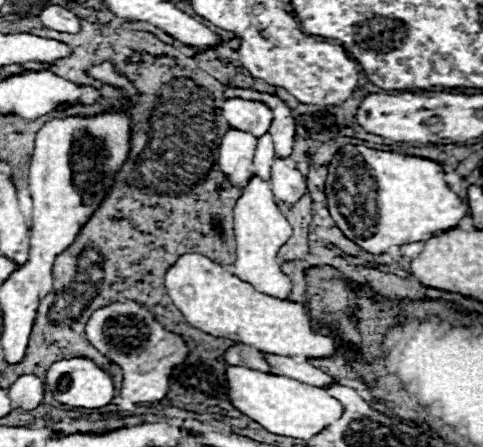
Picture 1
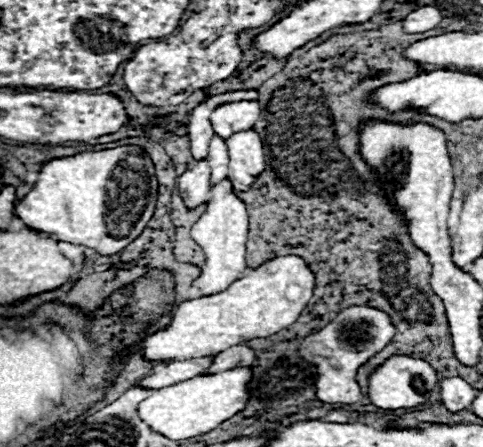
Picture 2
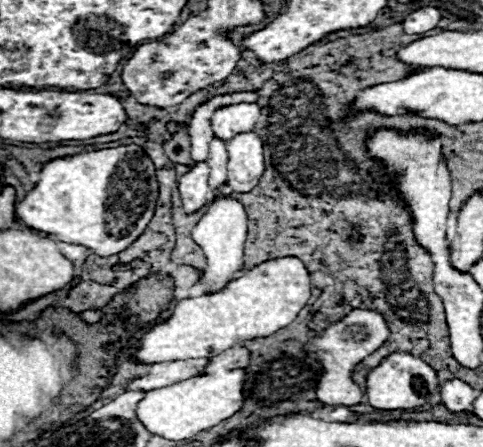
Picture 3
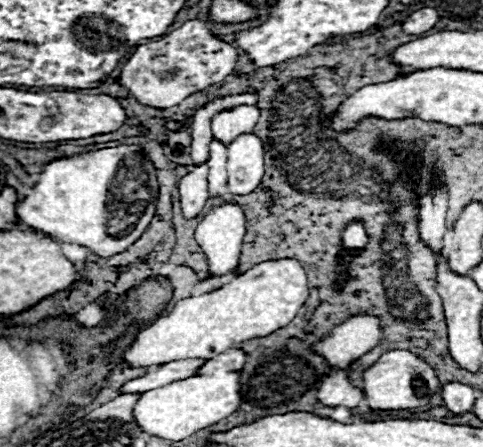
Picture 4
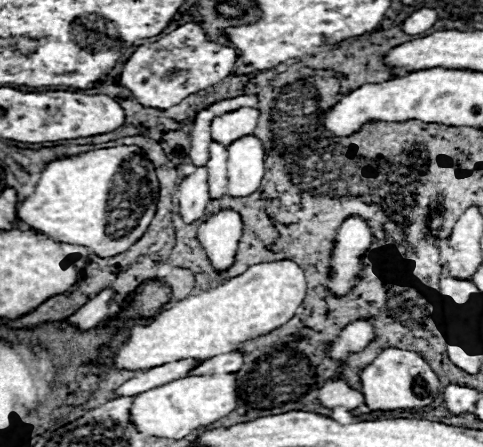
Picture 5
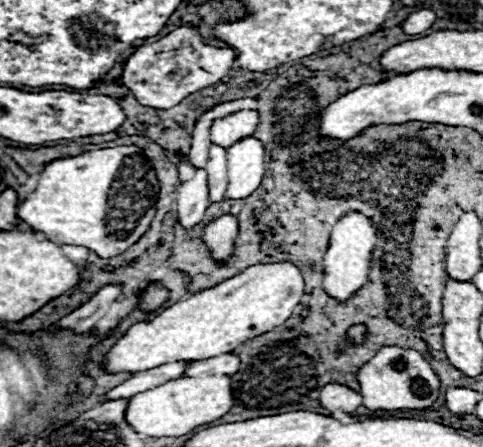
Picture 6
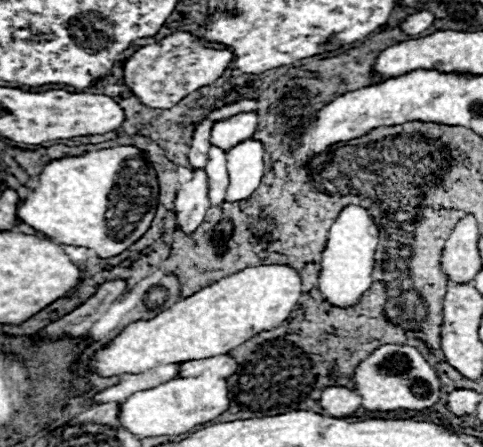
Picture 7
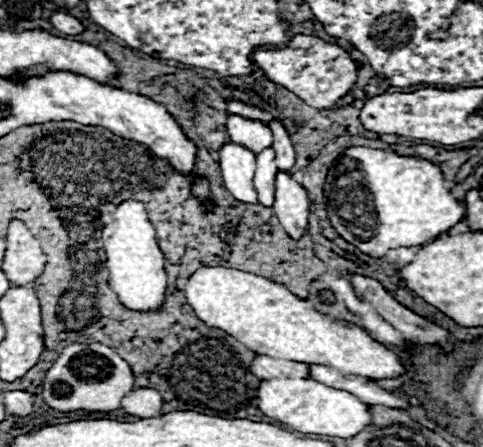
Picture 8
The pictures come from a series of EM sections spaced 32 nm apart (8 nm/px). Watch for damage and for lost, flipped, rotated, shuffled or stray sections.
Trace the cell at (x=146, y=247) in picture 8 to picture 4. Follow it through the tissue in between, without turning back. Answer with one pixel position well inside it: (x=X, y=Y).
(x=355, y=239)

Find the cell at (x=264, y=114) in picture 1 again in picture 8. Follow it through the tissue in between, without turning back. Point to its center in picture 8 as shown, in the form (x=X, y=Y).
(x=256, y=136)

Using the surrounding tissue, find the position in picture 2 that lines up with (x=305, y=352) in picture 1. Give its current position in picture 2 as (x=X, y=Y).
(x=177, y=352)

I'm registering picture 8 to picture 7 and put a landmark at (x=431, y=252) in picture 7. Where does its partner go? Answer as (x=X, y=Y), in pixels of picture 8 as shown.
(x=51, y=252)

